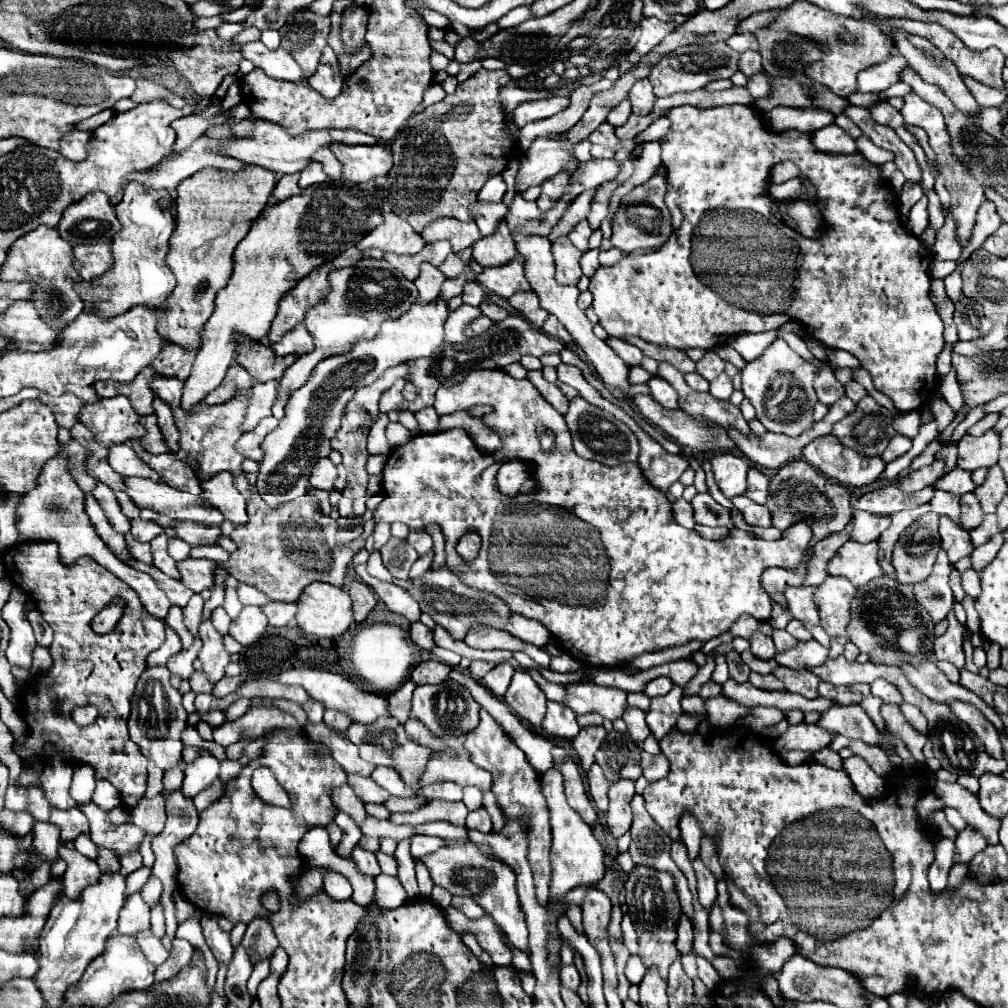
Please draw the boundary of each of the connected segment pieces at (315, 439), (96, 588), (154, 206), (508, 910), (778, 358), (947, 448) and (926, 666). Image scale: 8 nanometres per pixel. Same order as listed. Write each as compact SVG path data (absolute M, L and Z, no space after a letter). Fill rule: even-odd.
M440 299L422 305L414 303L400 319L384 321L374 339L358 343L350 353L328 357L318 363L312 379L292 393L280 425L262 441L264 457L260 459L256 489L268 507L282 507L308 491L312 465L332 451L330 437L334 437L340 427L344 407L356 389L372 385L388 367L396 367L408 359L430 357L444 345L444 321L448 313L448 303Z
M26 541L14 545L4 551L2 563L12 583L38 601L38 611L54 629L54 641L50 645L54 663L46 675L36 677L32 687L24 691L24 719L30 729L26 741L14 745L16 753L22 757L34 753L38 757L60 755L88 761L96 771L96 779L106 779L118 789L126 809L136 807L146 791L148 759L130 741L126 719L130 715L130 697L134 695L138 677L146 669L146 657L164 643L164 621L150 617L150 613L142 609L134 589L100 567L94 559L80 557L72 567L64 567L58 561L56 543ZM118 593L126 599L124 617L116 627L120 633L94 633L90 627L92 617ZM86 705L98 709L98 719L88 727L78 727L71 713L75 707Z
M128 183L124 189L122 201L116 205L116 217L122 225L118 237L112 241L112 257L114 265L102 275L94 277L92 285L104 287L110 291L110 299L98 301L92 313L98 317L114 317L126 313L134 305L150 305L150 309L162 309L168 295L174 289L174 275L166 265L168 241L176 229L176 221L170 209L162 209L158 201L168 197L170 191L154 191L142 189L136 183Z
M472 843L456 845L456 847L444 847L432 855L422 857L422 863L428 867L436 885L446 887L452 895L472 897L504 929L508 941L526 953L526 947L528 947L526 917L522 913L522 907L518 905L514 869L504 865L504 861L500 861L500 859L484 855Z
M780 337L756 361L750 361L742 369L742 391L768 431L798 437L812 427L812 407L816 403L816 393L812 389L814 371L816 367L796 355Z
M944 443L942 449L938 451L936 459L942 459L942 461L946 463L946 467L944 467L944 475L946 475L948 471L956 469L956 455L958 455L958 447L956 447L956 445L948 445L948 443Z
M924 661L920 665L900 665L900 669L906 673L906 679L918 689L922 691L926 697L938 701L938 703L946 703L946 701L952 701L952 699L958 699L958 701L966 701L966 703L972 703L976 705L982 715L998 729L1002 729L1002 721L998 717L998 713L994 713L994 707L986 705L982 699L978 699L972 691L964 689L962 685L954 685L946 679L946 675L936 667L936 663L932 661Z

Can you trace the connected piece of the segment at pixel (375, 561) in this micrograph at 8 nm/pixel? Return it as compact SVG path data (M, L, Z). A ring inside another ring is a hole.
M374 551L374 553L370 555L370 559L368 559L368 563L366 563L366 569L368 569L368 573L370 573L372 577L376 577L376 579L380 579L380 581L392 581L392 575L390 575L390 571L382 565L382 559L380 559L380 553L378 553L378 551Z

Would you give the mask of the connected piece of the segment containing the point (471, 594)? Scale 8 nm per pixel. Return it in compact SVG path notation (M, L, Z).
M448 567L430 569L420 579L410 581L408 595L414 601L418 601L422 613L428 613L436 621L436 625L442 625L454 639L464 639L472 623L484 623L504 629L506 619L510 615L508 605L500 597L466 587L458 577L454 577L454 573Z

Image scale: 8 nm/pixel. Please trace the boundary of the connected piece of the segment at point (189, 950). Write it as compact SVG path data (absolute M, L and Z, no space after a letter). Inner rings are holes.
M176 939L168 961L162 967L156 967L156 981L166 981L166 979L174 977L182 967L190 965L192 955L194 955L194 947L188 941Z

